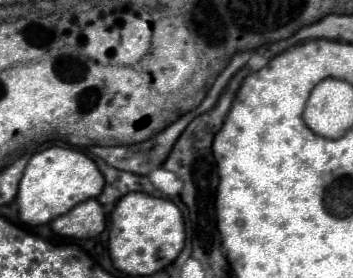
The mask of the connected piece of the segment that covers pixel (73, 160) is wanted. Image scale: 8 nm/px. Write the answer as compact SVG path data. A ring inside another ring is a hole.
M48 147L36 155L26 165L24 177L20 181L20 191L16 197L20 219L26 225L44 225L64 213L68 213L74 205L98 197L104 189L106 181L96 163L86 157L78 149L70 147Z

